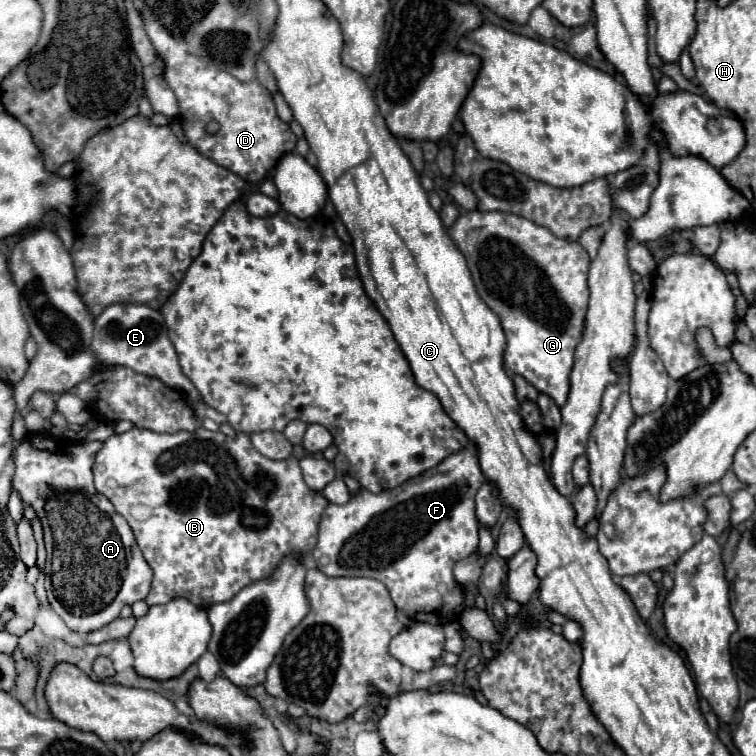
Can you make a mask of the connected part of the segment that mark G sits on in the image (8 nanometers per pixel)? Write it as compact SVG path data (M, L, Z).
M501 211L463 213L455 221L455 225L447 229L447 233L457 245L457 249L465 255L477 293L501 321L501 327L507 337L507 347L503 353L507 373L525 377L527 383L531 383L539 393L547 393L561 407L569 393L573 353L577 343L581 341L583 319L589 303L587 269L591 259L587 251L579 243L569 243L565 239L555 237L549 229L535 225L533 221Z

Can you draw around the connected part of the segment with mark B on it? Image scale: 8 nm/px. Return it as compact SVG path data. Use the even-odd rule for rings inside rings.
M133 427L133 429L125 431L125 433L115 433L103 443L101 451L97 453L95 463L93 463L93 477L95 477L95 489L101 495L105 495L115 505L115 511L121 517L127 519L129 527L135 533L137 545L143 551L143 557L147 559L149 567L153 569L151 593L145 599L149 605L167 603L171 599L183 597L183 599L189 599L197 607L209 607L209 605L233 599L243 587L247 587L247 585L251 585L251 583L255 583L259 579L269 577L271 571L279 565L283 555L287 555L287 553L303 553L303 555L307 555L315 547L319 519L321 519L323 509L329 503L319 491L313 491L313 489L309 489L305 485L301 469L299 469L299 463L297 463L295 457L289 457L289 459L283 459L283 461L273 461L273 459L263 457L253 447L253 443L251 443L247 433L237 433L235 437L227 437L221 431L207 431L203 427L199 427L199 429L191 431L191 433L189 431L155 433L151 429L139 429L139 427Z

